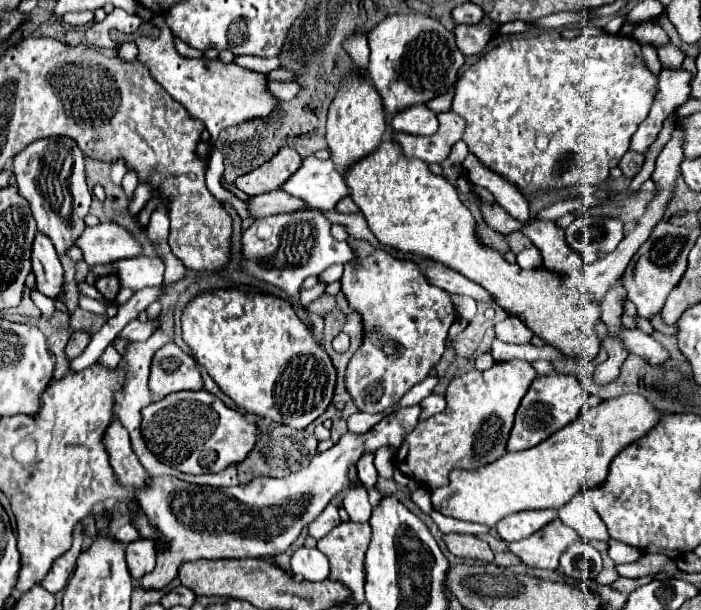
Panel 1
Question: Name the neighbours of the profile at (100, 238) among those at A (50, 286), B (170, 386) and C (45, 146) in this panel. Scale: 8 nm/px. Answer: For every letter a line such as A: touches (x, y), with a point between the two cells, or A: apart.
A: apart
B: apart
C: touches (80, 235)

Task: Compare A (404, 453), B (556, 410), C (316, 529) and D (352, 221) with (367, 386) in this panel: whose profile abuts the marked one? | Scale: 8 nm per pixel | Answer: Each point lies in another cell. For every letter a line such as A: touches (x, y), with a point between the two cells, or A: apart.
A: apart
B: apart
C: apart
D: touches (368, 242)

